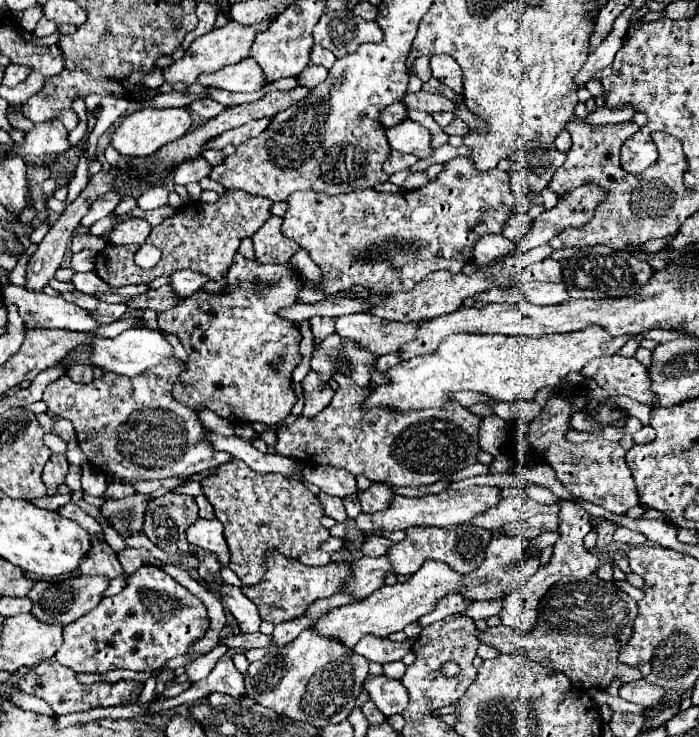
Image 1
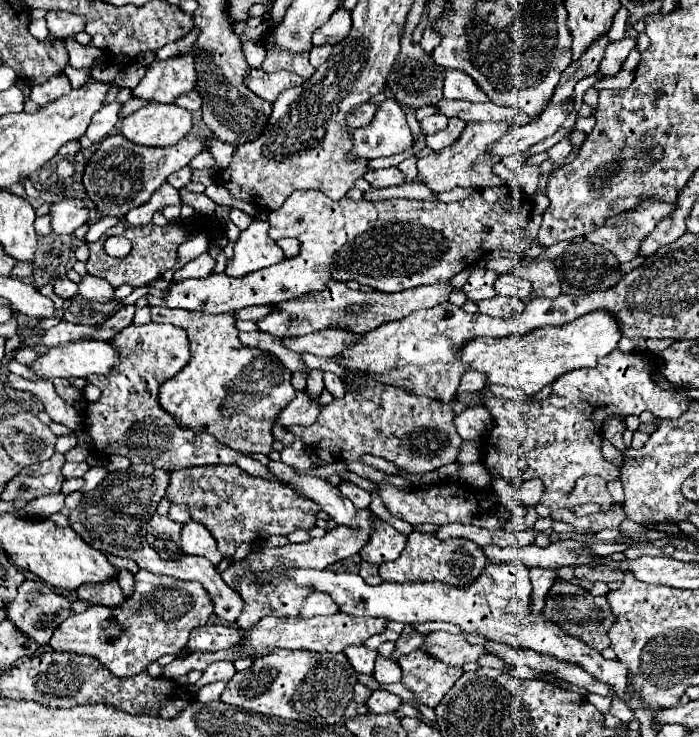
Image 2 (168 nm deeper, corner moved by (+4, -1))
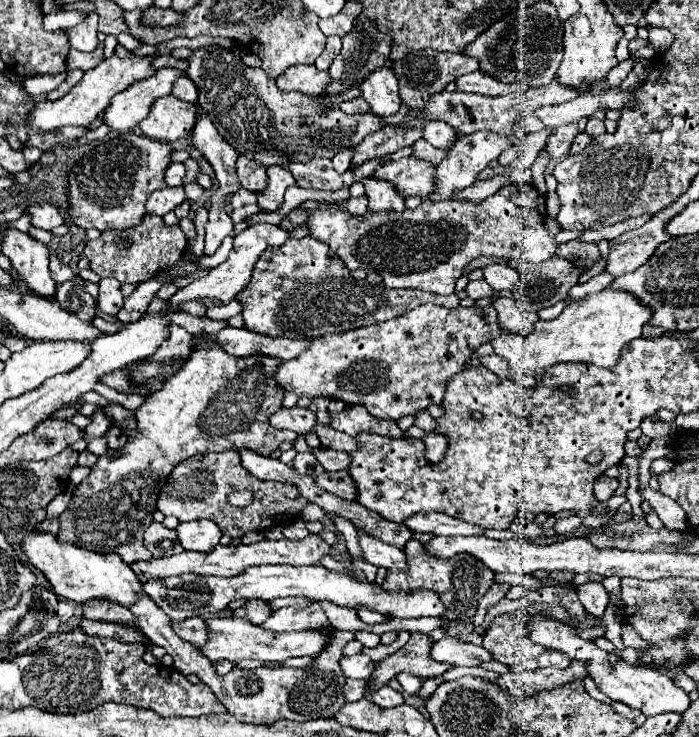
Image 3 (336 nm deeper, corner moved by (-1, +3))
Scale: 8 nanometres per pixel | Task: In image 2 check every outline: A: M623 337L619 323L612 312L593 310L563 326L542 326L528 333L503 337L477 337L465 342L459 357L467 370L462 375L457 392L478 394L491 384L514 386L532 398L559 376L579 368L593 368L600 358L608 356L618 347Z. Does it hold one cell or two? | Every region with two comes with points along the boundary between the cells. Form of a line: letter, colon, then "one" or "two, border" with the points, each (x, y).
A: two, border (468, 368), (482, 372), (486, 377), (487, 384)

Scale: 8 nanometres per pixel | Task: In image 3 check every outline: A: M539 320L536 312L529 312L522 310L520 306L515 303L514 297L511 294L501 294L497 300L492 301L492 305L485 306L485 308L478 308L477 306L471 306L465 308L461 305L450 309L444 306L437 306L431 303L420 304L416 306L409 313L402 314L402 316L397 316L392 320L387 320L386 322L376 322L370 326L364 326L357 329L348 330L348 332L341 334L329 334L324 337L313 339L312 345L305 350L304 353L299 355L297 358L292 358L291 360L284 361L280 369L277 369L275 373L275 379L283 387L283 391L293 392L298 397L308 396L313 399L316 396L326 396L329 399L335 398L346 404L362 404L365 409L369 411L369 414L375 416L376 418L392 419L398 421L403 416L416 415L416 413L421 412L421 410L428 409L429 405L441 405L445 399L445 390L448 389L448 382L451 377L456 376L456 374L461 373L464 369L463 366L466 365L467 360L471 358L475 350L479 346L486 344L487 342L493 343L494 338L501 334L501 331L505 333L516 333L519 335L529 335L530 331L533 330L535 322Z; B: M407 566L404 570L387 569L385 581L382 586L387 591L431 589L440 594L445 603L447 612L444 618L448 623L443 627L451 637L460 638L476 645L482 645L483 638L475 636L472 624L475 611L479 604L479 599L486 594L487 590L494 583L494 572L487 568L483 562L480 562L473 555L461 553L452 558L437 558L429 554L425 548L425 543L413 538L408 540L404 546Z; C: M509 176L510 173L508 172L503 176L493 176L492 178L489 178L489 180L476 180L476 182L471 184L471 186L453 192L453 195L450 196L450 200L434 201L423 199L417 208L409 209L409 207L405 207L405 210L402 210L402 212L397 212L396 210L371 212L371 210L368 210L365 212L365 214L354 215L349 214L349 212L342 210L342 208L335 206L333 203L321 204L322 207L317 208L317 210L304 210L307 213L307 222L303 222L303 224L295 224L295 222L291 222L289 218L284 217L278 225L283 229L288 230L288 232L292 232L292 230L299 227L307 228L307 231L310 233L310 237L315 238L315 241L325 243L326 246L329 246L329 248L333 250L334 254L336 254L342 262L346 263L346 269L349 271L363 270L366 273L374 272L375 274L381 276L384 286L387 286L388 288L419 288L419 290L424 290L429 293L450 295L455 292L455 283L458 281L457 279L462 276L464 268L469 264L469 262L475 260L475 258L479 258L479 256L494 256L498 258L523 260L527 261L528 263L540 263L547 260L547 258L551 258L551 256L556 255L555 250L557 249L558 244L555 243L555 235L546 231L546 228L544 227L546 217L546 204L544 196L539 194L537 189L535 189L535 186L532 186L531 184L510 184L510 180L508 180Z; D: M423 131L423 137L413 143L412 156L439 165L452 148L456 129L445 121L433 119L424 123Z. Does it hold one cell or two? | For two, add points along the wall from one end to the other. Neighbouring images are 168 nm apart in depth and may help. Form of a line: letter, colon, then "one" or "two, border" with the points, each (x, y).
A: two, border (492, 304), (497, 317), (502, 330)
B: one
C: two, border (509, 184), (505, 183), (478, 203), (467, 199), (450, 200)
D: two, border (421, 137), (424, 137), (437, 147), (451, 145)

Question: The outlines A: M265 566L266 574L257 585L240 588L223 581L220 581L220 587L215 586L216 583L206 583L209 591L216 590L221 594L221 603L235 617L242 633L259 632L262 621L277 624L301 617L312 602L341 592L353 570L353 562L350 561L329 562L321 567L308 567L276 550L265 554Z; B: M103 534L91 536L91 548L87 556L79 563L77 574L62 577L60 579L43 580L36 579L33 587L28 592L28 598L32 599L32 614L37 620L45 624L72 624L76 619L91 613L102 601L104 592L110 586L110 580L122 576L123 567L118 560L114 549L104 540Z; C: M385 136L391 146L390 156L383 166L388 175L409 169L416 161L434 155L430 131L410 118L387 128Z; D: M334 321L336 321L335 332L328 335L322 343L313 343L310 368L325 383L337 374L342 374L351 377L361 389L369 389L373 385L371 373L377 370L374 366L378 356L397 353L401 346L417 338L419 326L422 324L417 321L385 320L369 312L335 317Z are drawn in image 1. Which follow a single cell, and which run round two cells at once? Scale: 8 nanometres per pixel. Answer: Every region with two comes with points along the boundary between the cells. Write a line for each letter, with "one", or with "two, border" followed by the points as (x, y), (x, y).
A: two, border (241, 588), (241, 591), (255, 605), (261, 621)
B: two, border (77, 574), (104, 575), (109, 580)
C: two, border (391, 150), (412, 153), (419, 159)
D: two, border (335, 331), (338, 335), (355, 340), (362, 347), (374, 352), (377, 356)

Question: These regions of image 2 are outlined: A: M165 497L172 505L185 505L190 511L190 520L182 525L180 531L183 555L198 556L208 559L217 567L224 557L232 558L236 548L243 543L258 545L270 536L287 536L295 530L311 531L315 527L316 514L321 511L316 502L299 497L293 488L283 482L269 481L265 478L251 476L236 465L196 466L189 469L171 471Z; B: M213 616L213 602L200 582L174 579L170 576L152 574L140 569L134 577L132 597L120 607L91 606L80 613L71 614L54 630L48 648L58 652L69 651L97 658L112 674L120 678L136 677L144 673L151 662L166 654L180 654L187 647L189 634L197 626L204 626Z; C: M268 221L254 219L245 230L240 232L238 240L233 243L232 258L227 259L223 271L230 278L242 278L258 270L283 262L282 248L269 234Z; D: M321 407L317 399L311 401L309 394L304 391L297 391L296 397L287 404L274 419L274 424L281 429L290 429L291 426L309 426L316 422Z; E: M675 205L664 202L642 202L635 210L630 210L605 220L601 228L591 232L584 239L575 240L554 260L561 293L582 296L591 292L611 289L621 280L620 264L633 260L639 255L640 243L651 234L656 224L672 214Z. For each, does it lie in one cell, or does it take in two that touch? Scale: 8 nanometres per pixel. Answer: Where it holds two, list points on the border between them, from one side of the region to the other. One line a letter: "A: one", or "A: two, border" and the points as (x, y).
A: two, border (191, 519), (199, 521), (211, 533), (215, 539), (217, 549), (225, 556)
B: one
C: one
D: one
E: two, border (584, 239), (606, 248), (620, 263)

